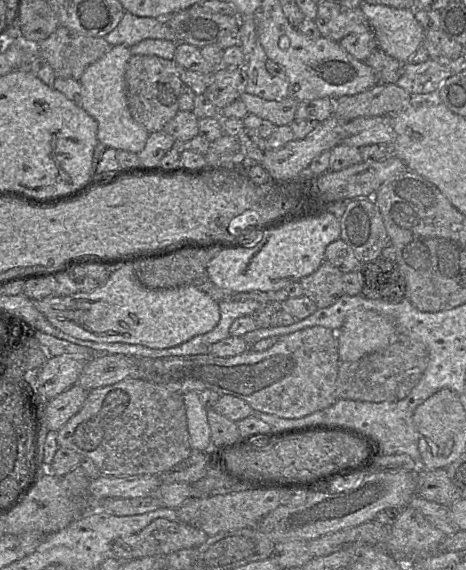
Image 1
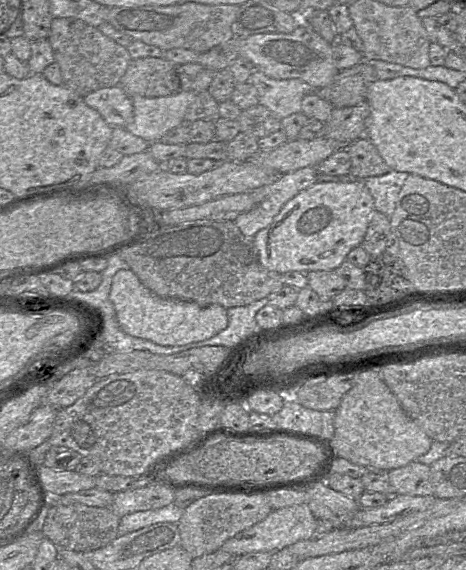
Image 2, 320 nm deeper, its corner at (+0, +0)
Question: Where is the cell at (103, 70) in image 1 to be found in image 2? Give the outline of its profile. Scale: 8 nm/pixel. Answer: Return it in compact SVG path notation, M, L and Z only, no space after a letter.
M192 90L160 97L129 95L133 103L133 118L125 129L149 143L160 141L166 132L185 122L186 111L195 100L196 95L197 93Z

